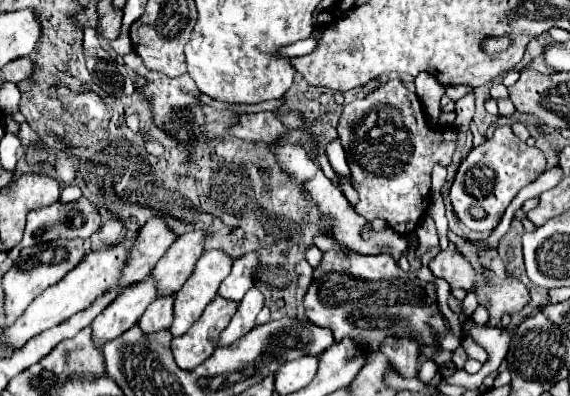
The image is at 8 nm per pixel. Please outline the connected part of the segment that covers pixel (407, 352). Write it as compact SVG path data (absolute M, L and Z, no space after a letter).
M386 337L380 343L380 351L388 357L392 367L404 377L416 377L418 373L418 347L416 339Z

